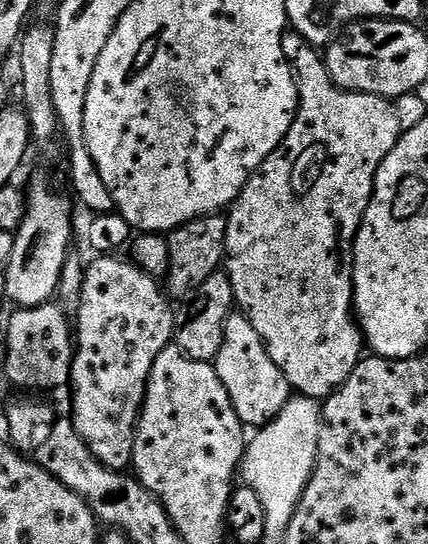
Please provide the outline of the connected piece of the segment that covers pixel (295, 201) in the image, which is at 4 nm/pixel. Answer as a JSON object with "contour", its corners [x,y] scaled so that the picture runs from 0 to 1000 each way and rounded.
{"contour":[[[673,57],[661,64],[661,92],[680,116],[680,132],[689,136],[689,158],[699,169],[699,200],[689,206],[689,222],[675,233],[666,256],[619,292],[607,316],[593,318],[577,333],[577,342],[558,353],[558,364],[537,379],[528,393],[530,403],[530,461],[526,467],[526,500],[540,517],[549,537],[549,559],[556,574],[591,594],[591,608],[610,616],[619,631],[624,649],[647,667],[647,675],[666,689],[666,697],[680,706],[692,724],[738,733],[762,733],[785,722],[806,697],[834,673],[853,649],[853,621],[846,605],[839,603],[832,585],[825,581],[829,557],[829,436],[848,408],[853,388],[867,371],[867,360],[876,349],[876,324],[890,307],[890,300],[918,278],[918,270],[932,259],[937,239],[928,226],[928,204],[921,191],[902,178],[862,175],[860,171],[822,171],[808,164],[794,164],[769,138],[762,110],[741,99],[738,85],[722,81],[701,61]]]}

